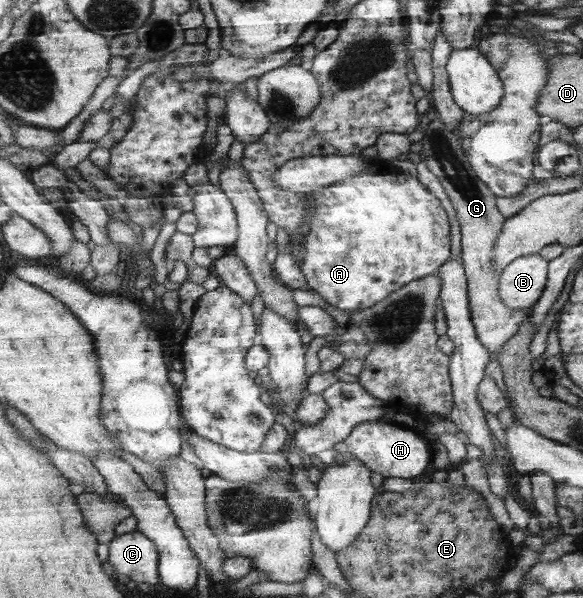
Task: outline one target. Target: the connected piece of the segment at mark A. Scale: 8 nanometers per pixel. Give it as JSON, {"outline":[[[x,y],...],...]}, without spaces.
{"outline":[[[377,159],[359,175],[315,192],[314,198],[316,201],[314,201],[313,205],[313,216],[311,216],[309,222],[309,230],[305,234],[304,260],[299,265],[309,282],[309,287],[318,292],[323,297],[323,300],[335,308],[347,312],[371,308],[373,305],[377,305],[377,303],[389,298],[393,292],[408,286],[408,283],[437,273],[440,267],[447,263],[449,257],[451,257],[451,223],[449,223],[449,215],[447,215],[443,203],[416,176],[413,177],[410,172],[401,172],[389,166],[388,161]]]}

